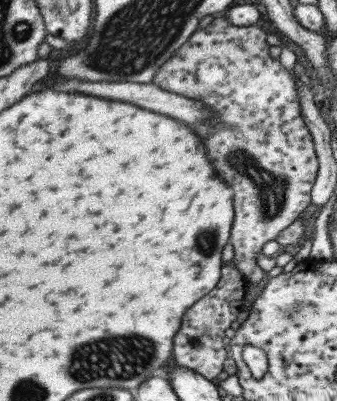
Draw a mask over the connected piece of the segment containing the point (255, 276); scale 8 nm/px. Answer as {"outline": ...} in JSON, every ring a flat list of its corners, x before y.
{"outline":[[225,17,214,18,205,28,197,30,187,44,162,64,152,83,167,92,193,98,210,108,211,118,195,126,195,134,203,140,207,158,215,172,233,188,235,216,229,242,235,250,231,264,254,285,266,276,257,264,263,245,276,240,282,230,293,224,312,204,311,190,318,173,318,156,312,134,302,117,298,84,294,74,282,62,269,55,270,44,265,33,256,24,235,26]]}

